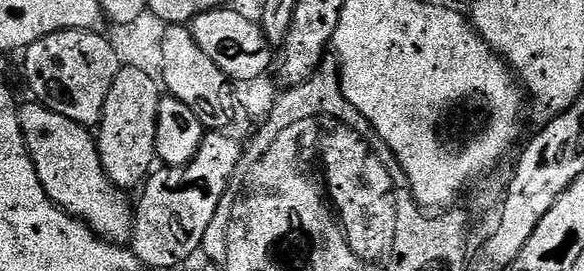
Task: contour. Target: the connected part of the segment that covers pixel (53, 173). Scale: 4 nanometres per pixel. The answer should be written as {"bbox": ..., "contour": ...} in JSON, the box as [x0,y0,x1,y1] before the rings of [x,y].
{"bbox":[18,100,134,244],"contour":[[[37,100],[22,102],[18,108],[18,119],[24,136],[24,144],[30,153],[32,164],[36,168],[36,176],[44,188],[44,192],[66,214],[79,218],[84,225],[89,226],[94,234],[115,244],[126,244],[130,241],[130,231],[134,229],[134,210],[126,203],[127,195],[110,182],[100,164],[100,156],[96,138],[87,127],[68,120],[68,116],[60,116],[60,112],[52,112]]]}

